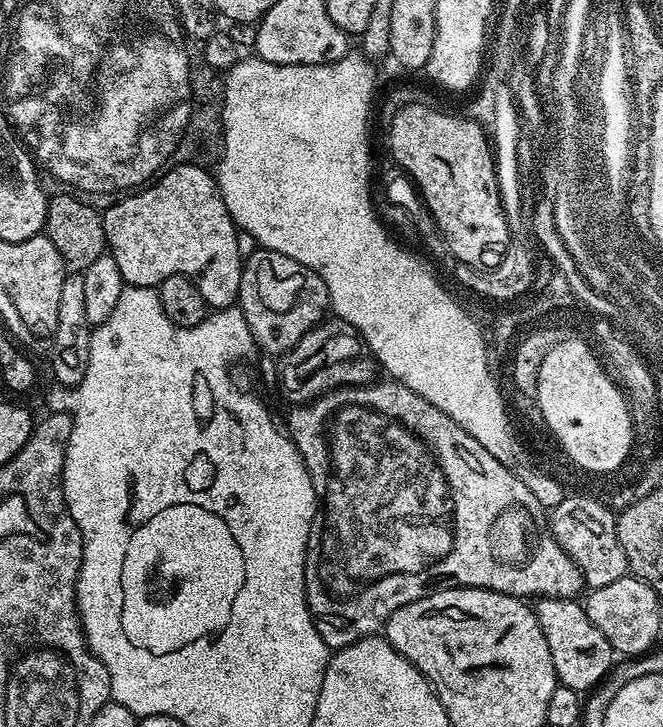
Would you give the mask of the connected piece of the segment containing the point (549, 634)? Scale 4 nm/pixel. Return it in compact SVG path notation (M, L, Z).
M546 596L535 601L534 611L538 618L538 626L542 626L542 634L546 634L550 658L554 658L557 681L563 687L573 688L581 694L595 688L613 667L614 653L610 642L602 638L598 626L590 622L583 603L576 598L562 600Z

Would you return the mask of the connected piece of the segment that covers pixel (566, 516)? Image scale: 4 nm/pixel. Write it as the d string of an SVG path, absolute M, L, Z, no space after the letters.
M587 494L565 495L564 501L551 509L552 528L550 534L558 542L558 546L580 568L584 583L589 589L610 586L610 582L618 582L618 578L629 575L626 554L618 542L616 533L617 513L607 504L598 502Z

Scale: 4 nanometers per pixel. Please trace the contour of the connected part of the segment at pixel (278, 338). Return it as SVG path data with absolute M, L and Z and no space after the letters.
M257 247L255 251L249 256L247 253L243 261L238 312L253 345L261 353L286 354L325 319L330 308L328 291L322 278L314 270L302 266L302 262L294 262L294 258L269 248Z

